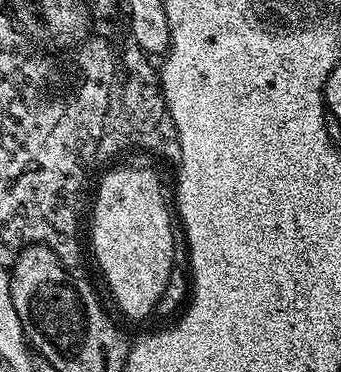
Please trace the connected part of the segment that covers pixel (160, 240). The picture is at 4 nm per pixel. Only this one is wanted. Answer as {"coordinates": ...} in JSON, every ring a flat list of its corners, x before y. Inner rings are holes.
{"coordinates":[[117,167,101,179,97,200,93,203,93,255,105,274,105,283,117,302,117,307,129,319,145,319,154,314,157,302,167,289,167,281,175,266,173,260,173,223,169,220,171,207,165,204,161,179,145,167]]}

